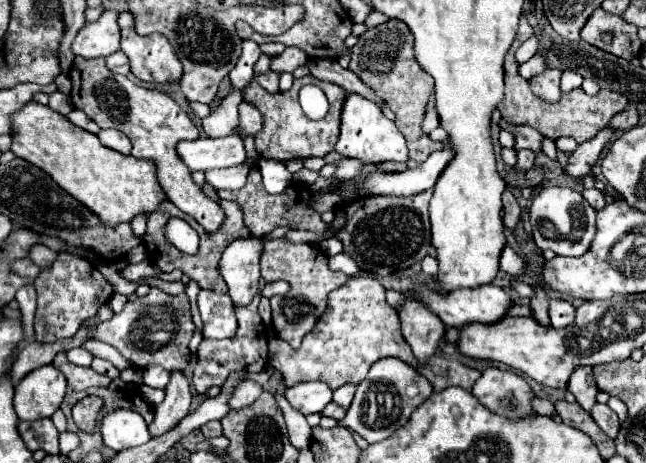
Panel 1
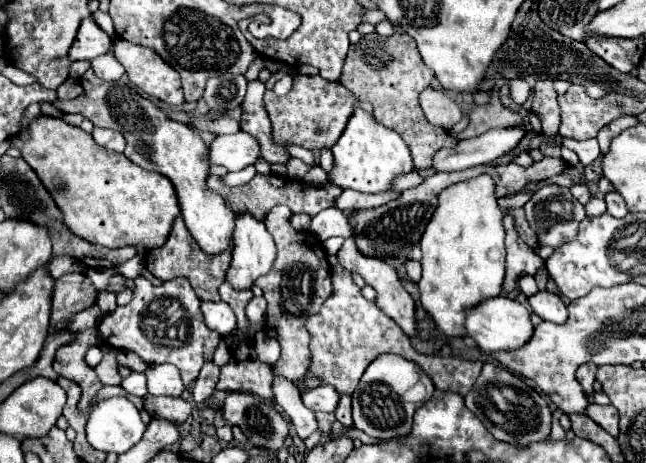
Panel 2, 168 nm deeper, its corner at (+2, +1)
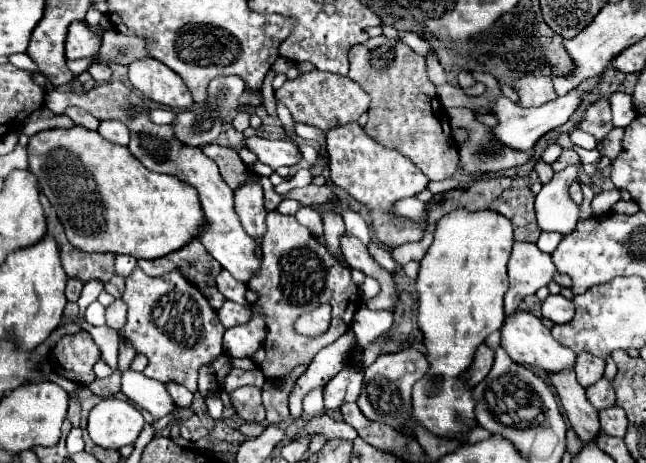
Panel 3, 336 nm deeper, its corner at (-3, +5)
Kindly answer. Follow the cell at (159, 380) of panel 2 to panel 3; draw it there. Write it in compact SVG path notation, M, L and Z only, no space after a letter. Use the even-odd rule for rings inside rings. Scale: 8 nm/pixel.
M169 382L169 384L167 384L167 390L169 390L171 398L175 400L175 404L177 404L179 408L189 408L189 406L191 406L191 402L193 402L193 394L191 394L185 386L175 384L175 382Z

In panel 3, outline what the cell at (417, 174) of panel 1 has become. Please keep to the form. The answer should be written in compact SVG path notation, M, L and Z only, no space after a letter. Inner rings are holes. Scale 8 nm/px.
M601 74L599 76L593 76L589 80L583 80L577 88L573 88L571 92L567 92L565 96L553 100L553 102L547 102L539 108L519 108L515 102L511 102L509 98L505 96L499 96L495 102L493 102L493 110L497 112L497 118L499 118L499 124L493 128L493 136L495 140L499 140L501 144L507 144L507 146L513 146L513 148L519 148L519 150L531 150L535 146L535 142L545 136L547 132L563 126L573 114L575 110L579 108L579 104L583 102L585 94L589 94L591 90L595 90L595 86L601 84Z

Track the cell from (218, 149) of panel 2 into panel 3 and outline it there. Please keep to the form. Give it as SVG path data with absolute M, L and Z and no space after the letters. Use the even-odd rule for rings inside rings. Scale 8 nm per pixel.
M249 136L245 138L245 146L273 170L277 170L279 166L297 166L303 158L299 144L293 140L267 140L259 136Z

